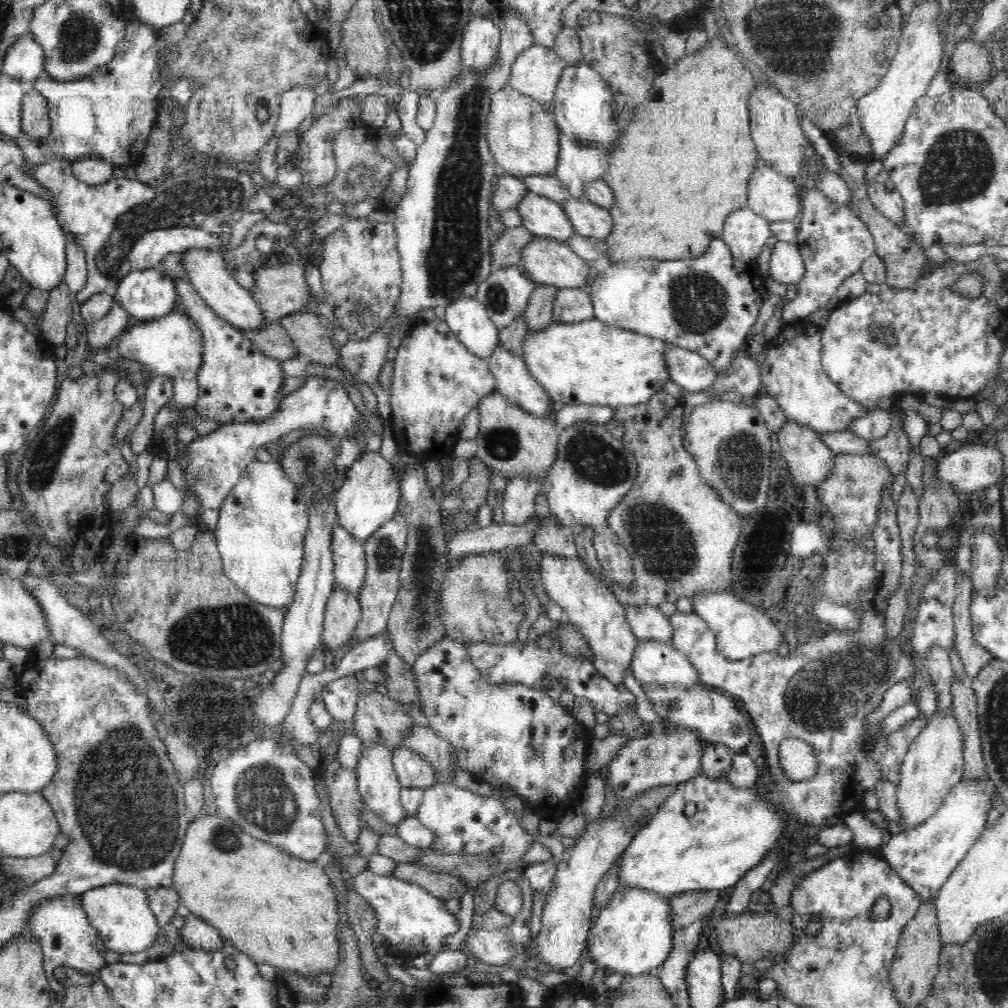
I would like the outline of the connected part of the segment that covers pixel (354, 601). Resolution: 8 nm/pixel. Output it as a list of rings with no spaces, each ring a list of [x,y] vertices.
[[[336,587],[326,603],[323,622],[324,646],[331,652],[340,654],[354,636],[360,618],[358,596]]]

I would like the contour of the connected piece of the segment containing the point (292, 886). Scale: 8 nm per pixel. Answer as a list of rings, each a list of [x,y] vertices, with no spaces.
[[[217,811],[212,815],[199,814],[190,822],[190,826],[186,830],[182,850],[180,850],[180,855],[175,863],[172,888],[178,893],[179,899],[190,910],[192,915],[200,917],[206,923],[210,923],[214,928],[217,928],[225,942],[234,945],[238,950],[252,958],[252,960],[255,960],[257,963],[270,964],[270,966],[274,966],[280,973],[286,970],[295,970],[298,974],[305,976],[305,978],[312,980],[316,984],[326,987],[331,984],[332,974],[330,975],[330,973],[334,972],[340,956],[340,949],[338,949],[338,928],[340,928],[340,921],[338,921],[338,899],[336,891],[332,888],[330,876],[316,862],[307,862],[296,856],[291,856],[280,847],[246,834],[233,820],[226,818],[226,816]]]

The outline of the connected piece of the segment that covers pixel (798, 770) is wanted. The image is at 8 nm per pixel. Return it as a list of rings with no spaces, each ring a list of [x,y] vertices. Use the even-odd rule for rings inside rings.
[[[800,739],[783,740],[779,747],[779,760],[784,775],[793,782],[810,780],[818,768],[816,754]]]

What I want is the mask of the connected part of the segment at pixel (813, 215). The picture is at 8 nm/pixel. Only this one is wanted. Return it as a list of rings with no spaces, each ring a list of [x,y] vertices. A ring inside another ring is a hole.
[[[810,189],[801,199],[801,225],[795,241],[804,259],[805,274],[797,283],[798,291],[784,309],[787,322],[808,318],[814,312],[826,308],[842,282],[861,271],[866,259],[875,253],[872,233],[847,206],[836,204],[818,189]]]

